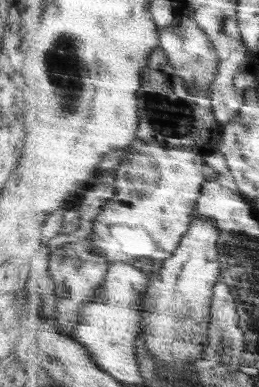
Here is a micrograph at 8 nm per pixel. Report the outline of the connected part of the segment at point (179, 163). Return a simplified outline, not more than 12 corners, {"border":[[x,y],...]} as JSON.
{"border":[[130,147],[90,235],[111,262],[169,260],[207,181],[202,155]]}

